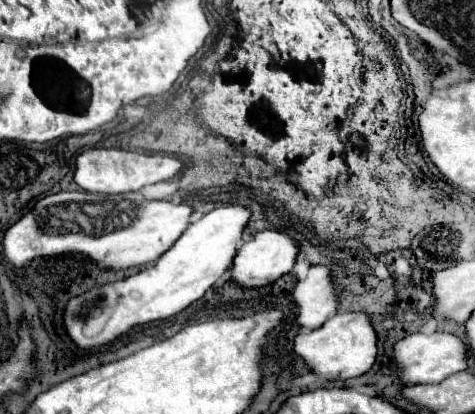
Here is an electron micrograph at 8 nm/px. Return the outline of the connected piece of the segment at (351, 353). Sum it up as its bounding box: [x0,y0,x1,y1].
[293,312,377,380]

